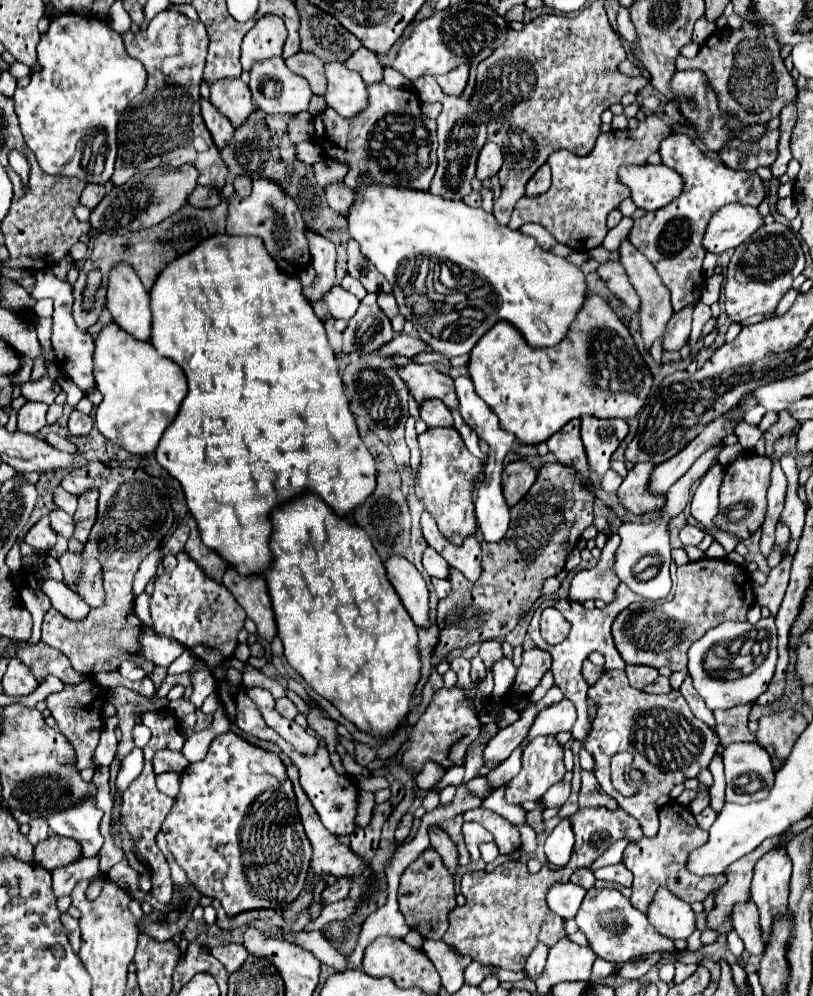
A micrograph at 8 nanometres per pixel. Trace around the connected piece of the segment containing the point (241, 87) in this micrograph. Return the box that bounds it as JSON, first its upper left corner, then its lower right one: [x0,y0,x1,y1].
[211,80,253,128]

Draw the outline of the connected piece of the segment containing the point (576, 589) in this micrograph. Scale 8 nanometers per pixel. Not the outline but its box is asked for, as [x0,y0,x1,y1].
[569,536,621,604]

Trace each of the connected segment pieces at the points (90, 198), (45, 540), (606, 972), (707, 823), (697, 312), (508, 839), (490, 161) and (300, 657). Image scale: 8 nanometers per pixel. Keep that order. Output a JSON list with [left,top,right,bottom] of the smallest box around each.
[[81,184,105,208],[25,516,57,552],[593,958,621,980],[697,806,715,830],[688,302,712,350],[465,808,521,854],[477,142,503,182],[265,496,421,738]]

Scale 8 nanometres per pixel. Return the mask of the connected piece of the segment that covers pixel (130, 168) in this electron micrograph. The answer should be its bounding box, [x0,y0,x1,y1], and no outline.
[111,14,229,190]

